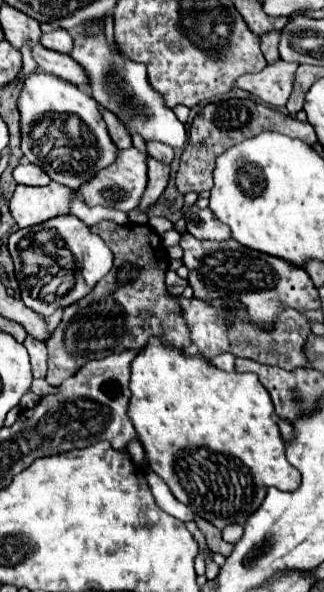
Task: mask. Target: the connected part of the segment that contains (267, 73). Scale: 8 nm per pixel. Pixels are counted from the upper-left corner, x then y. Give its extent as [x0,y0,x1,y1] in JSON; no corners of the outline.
[236,60,298,108]

